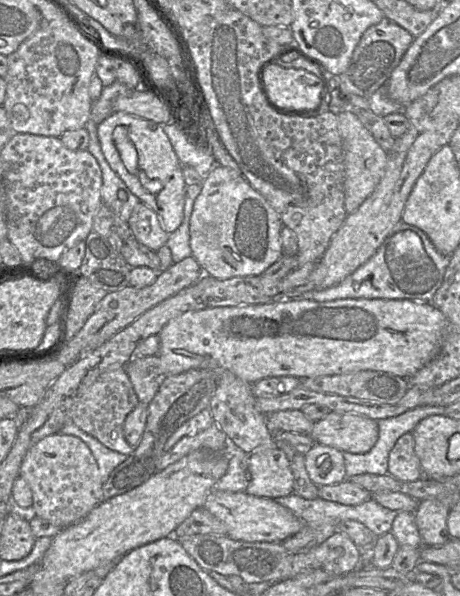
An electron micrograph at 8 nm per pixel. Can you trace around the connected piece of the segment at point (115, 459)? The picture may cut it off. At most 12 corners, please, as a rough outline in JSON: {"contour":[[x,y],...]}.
{"contour":[[74,423],[59,433],[86,443],[97,461],[103,483],[128,457],[109,449]]}

